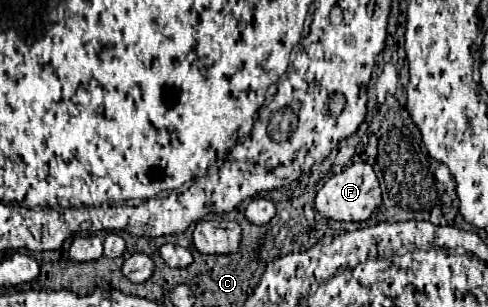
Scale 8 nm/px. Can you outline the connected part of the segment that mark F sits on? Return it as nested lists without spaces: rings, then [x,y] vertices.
[[[367,162],[351,164],[349,168],[331,176],[315,196],[315,208],[321,216],[331,218],[331,220],[345,220],[345,222],[363,222],[363,220],[367,220],[379,204],[381,204],[379,180],[373,172],[371,164],[367,164]]]

